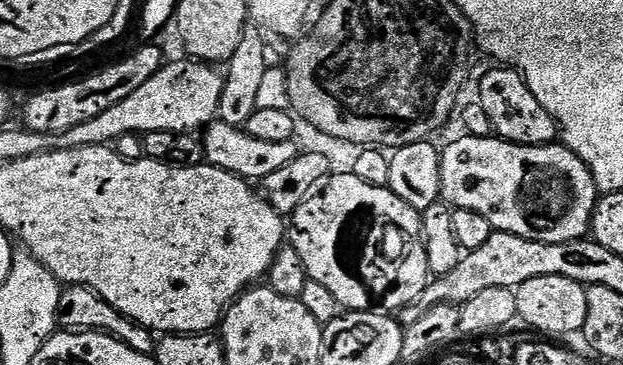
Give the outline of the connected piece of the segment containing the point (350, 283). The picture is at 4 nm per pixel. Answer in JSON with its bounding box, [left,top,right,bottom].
[290,174,430,313]

